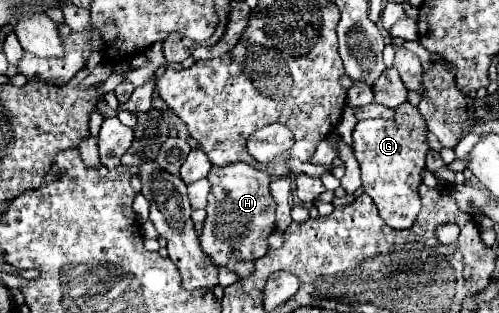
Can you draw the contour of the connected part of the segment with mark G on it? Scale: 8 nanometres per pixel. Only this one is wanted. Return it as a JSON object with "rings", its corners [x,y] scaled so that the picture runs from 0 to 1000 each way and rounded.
{"rings":[[[822,326],[794,345],[794,383],[721,383],[705,422],[709,492],[725,543],[729,620],[749,639],[766,703],[790,735],[826,728],[846,658],[838,588],[846,581],[842,543],[850,537],[850,498],[858,479],[850,422],[854,396],[846,396],[846,371]]]}

